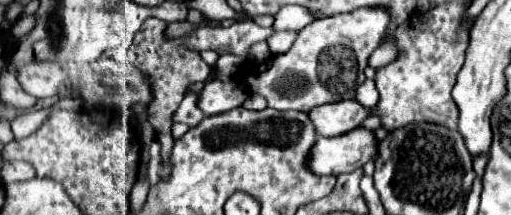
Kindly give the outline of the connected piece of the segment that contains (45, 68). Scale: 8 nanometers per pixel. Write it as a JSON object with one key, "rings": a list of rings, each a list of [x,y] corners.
{"rings":[[[31,61],[17,69],[17,81],[25,93],[43,99],[57,95],[59,65],[57,61]]]}

